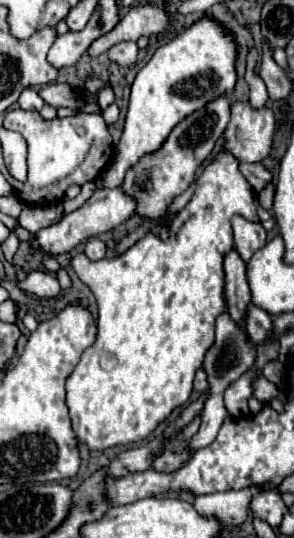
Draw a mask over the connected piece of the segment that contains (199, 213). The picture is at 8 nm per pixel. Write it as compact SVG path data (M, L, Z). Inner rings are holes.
M219 153L197 177L193 199L169 223L171 235L167 239L147 233L119 259L89 261L85 253L69 259L69 265L93 291L99 305L97 341L81 355L81 361L67 379L67 407L73 431L89 449L103 451L145 439L175 407L191 397L193 377L201 369L209 345L213 345L213 325L227 309L223 261L225 253L233 249L231 219L239 215L245 221L259 223L257 209L255 191L241 177L237 161L227 153Z

